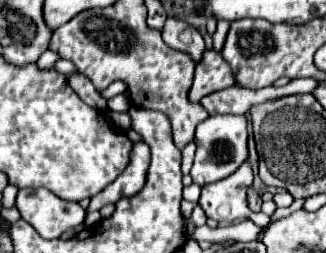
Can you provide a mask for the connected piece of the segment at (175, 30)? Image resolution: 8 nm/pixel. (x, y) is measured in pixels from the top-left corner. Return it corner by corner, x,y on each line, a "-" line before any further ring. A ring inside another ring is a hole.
166,19
166,25
162,29
162,37
164,41
174,47
174,49
180,49
180,51
186,51
192,55
194,61
200,61
202,59
202,53
204,53
204,39
202,35
190,27
188,23
184,21
178,21
178,19

